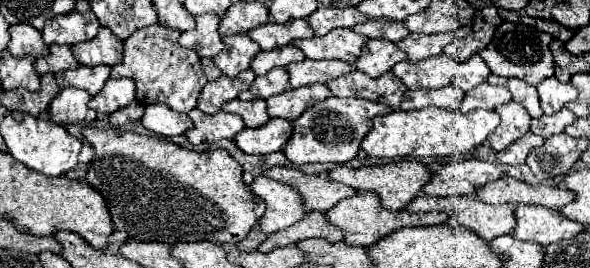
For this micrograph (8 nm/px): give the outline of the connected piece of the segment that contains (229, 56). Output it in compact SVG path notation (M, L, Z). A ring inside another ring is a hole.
M247 33L223 37L223 43L225 43L225 51L215 55L213 61L227 77L235 77L241 71L249 69L251 59L261 51Z

